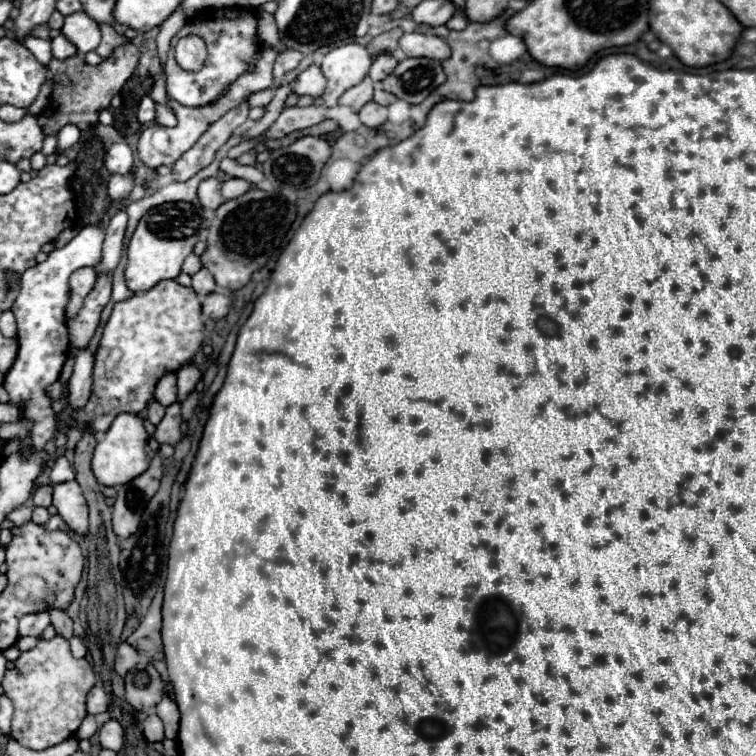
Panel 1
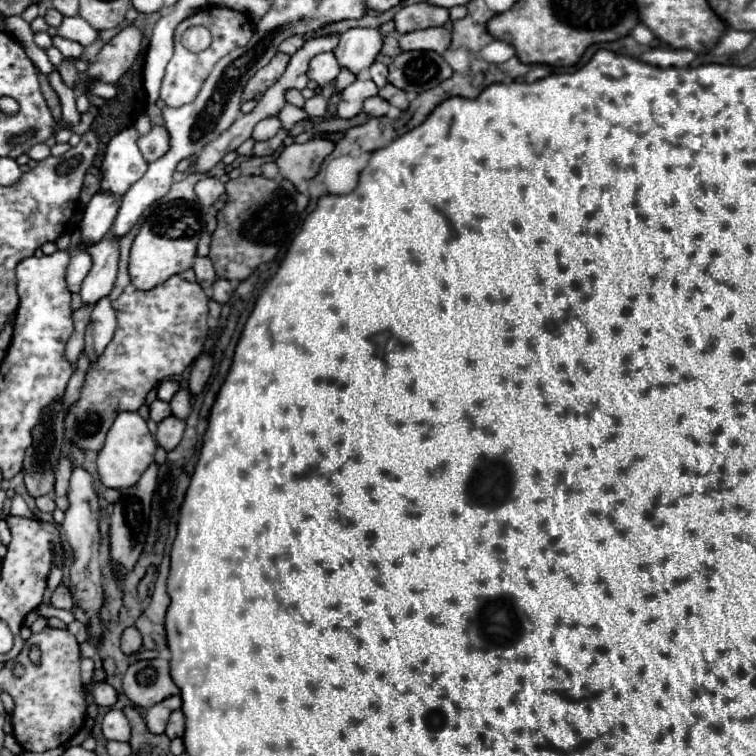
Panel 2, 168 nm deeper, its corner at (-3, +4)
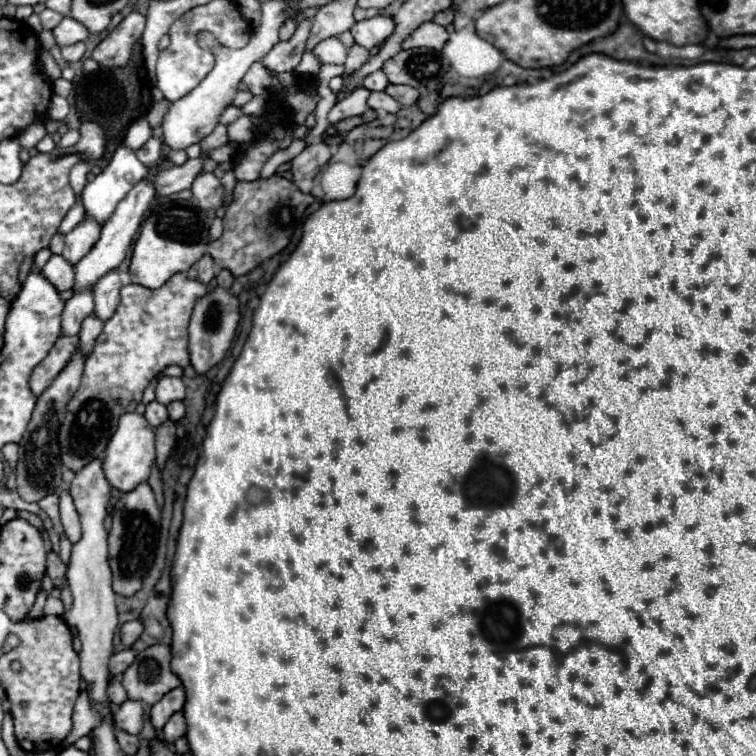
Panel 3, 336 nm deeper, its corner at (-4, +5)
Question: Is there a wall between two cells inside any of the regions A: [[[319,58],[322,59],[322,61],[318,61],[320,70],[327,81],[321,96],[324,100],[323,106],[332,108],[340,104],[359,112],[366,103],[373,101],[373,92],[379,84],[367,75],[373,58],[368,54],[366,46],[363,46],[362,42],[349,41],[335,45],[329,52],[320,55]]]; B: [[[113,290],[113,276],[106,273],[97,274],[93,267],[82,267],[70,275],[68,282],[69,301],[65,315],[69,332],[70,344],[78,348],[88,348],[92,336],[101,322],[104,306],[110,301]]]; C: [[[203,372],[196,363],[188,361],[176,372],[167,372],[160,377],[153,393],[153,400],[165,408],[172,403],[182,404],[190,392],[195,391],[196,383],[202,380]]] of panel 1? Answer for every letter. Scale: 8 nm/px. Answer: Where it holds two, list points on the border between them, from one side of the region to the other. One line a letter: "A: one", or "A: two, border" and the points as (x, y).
A: two, border (366, 75), (356, 84), (350, 86), (339, 97), (339, 103)
B: two, border (97, 274), (93, 286), (85, 295), (76, 316), (67, 320)
C: two, border (175, 372), (176, 387), (178, 401)

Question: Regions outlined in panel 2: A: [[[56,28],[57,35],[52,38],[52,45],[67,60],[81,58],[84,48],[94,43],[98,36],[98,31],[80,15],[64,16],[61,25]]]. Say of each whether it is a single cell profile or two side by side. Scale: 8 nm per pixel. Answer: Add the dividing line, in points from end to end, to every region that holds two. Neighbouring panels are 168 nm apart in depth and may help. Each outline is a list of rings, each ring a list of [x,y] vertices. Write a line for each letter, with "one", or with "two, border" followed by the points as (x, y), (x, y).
A: two, border (57, 34), (78, 42), (83, 48)

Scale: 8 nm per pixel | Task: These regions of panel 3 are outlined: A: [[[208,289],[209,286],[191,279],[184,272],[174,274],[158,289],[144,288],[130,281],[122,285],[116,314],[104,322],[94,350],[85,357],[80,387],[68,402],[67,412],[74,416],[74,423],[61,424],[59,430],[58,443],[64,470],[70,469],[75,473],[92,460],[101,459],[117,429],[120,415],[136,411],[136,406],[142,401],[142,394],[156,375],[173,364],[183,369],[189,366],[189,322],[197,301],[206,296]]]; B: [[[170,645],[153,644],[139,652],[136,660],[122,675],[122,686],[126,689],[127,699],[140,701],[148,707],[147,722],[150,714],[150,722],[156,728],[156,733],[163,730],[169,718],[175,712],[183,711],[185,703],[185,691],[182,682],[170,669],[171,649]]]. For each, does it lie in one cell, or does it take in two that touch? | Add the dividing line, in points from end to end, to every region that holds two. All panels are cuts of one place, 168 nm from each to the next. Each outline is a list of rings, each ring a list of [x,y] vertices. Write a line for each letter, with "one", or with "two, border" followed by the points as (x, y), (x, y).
A: one
B: two, border (180, 686), (170, 689), (148, 708)

